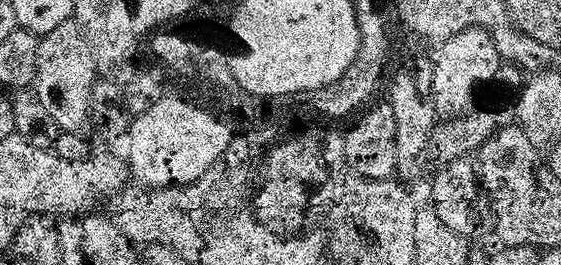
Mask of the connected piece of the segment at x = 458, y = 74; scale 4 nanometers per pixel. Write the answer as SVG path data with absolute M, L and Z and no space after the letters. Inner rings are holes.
M469 27L456 33L456 37L448 37L443 43L437 44L435 55L432 55L432 93L434 109L439 116L457 117L467 114L475 106L474 90L490 83L498 75L498 66L503 66L504 60L498 55L496 45L489 31L483 27Z

